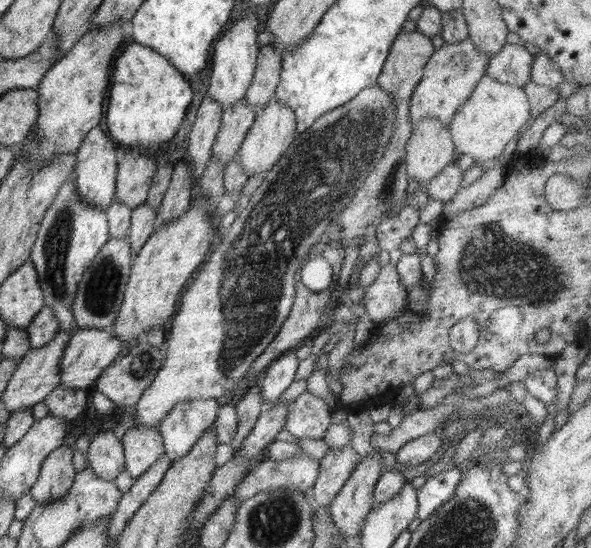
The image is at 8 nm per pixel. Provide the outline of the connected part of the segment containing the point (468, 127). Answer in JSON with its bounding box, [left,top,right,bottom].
[447,74,531,162]

